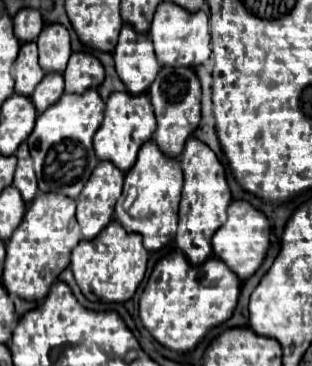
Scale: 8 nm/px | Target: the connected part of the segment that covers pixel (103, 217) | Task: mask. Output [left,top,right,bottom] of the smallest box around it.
[77,160,123,240]

